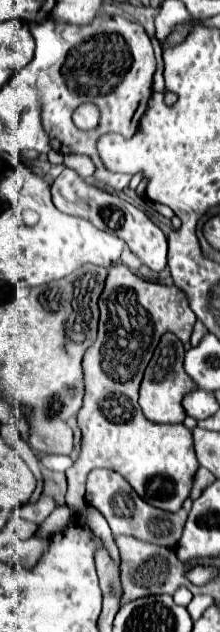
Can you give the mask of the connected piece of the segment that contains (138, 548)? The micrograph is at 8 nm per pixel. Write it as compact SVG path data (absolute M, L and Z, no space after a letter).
M115 536L119 554L121 554L121 602L119 606L125 606L137 598L153 596L153 594L173 594L179 586L191 586L191 582L185 578L187 566L177 560L175 550L163 548L157 544L139 542L133 536Z

